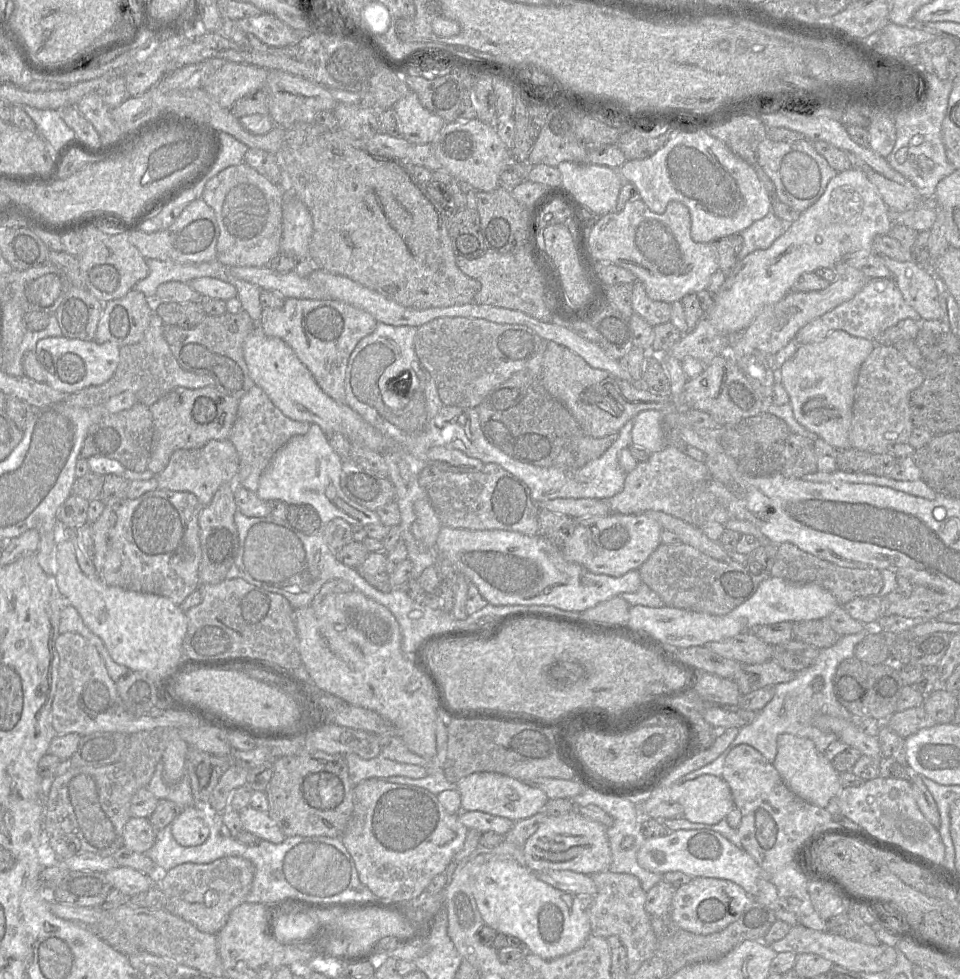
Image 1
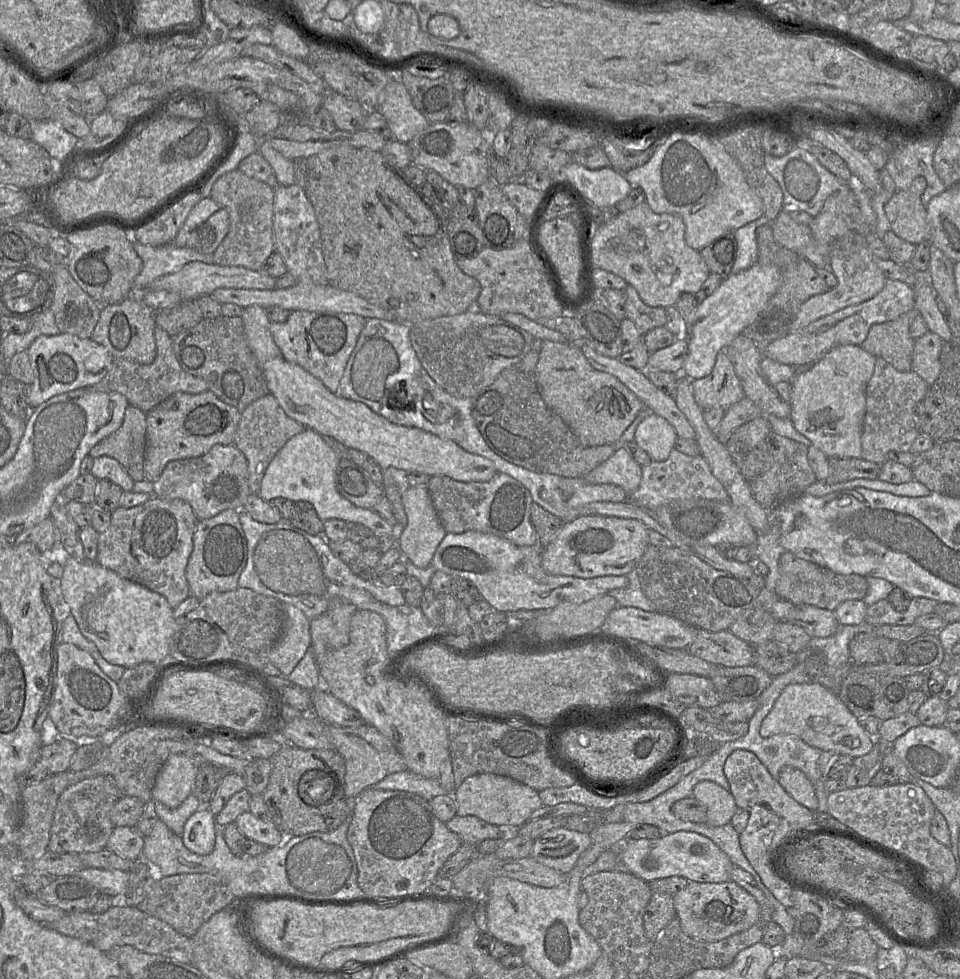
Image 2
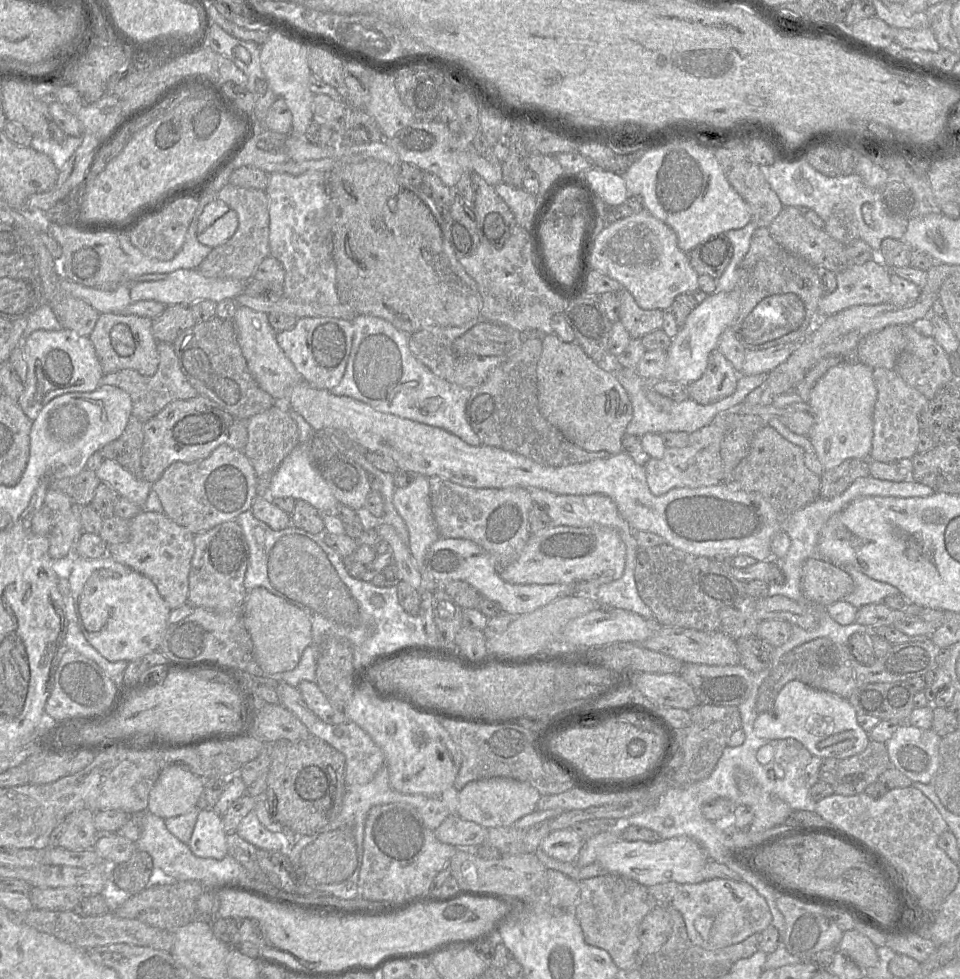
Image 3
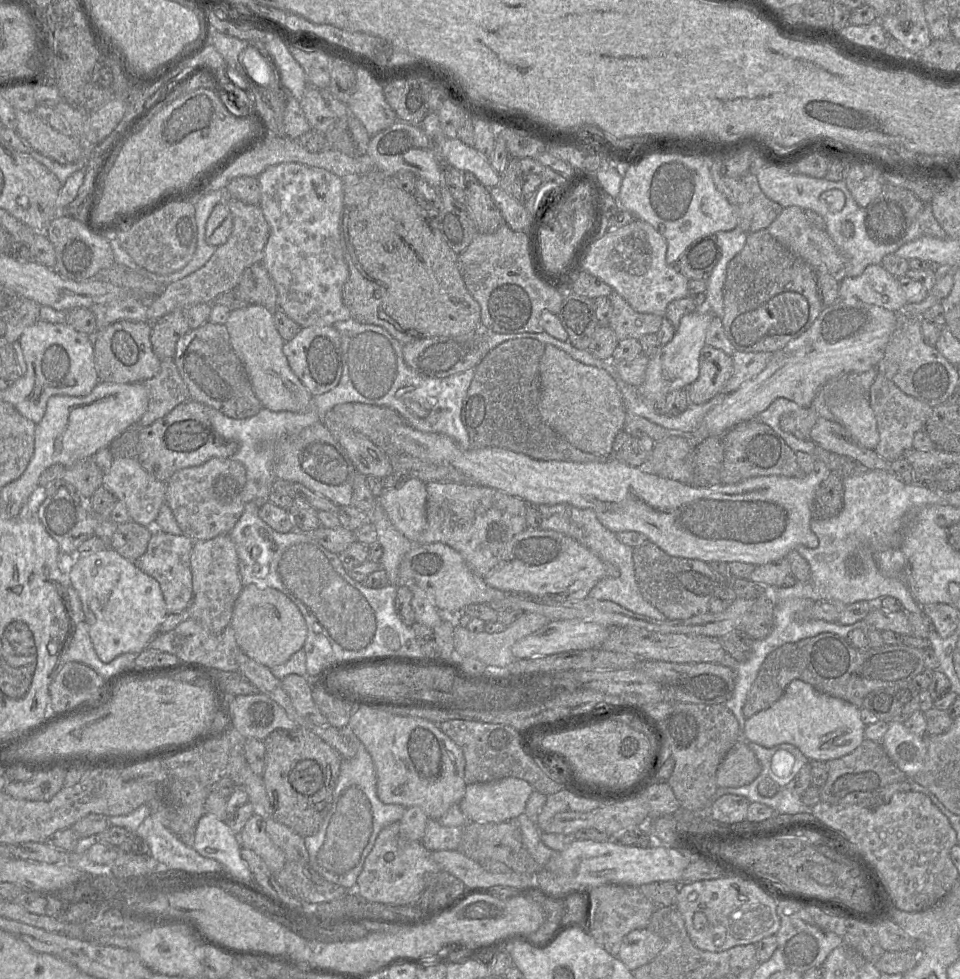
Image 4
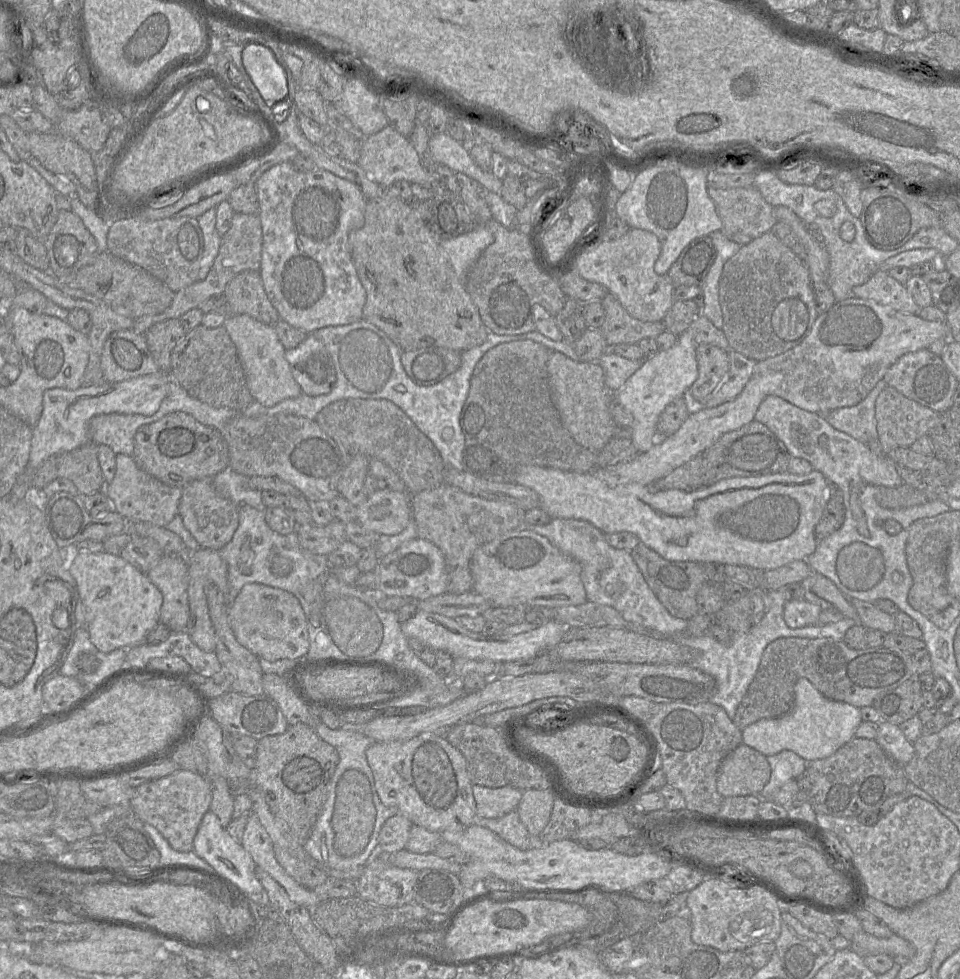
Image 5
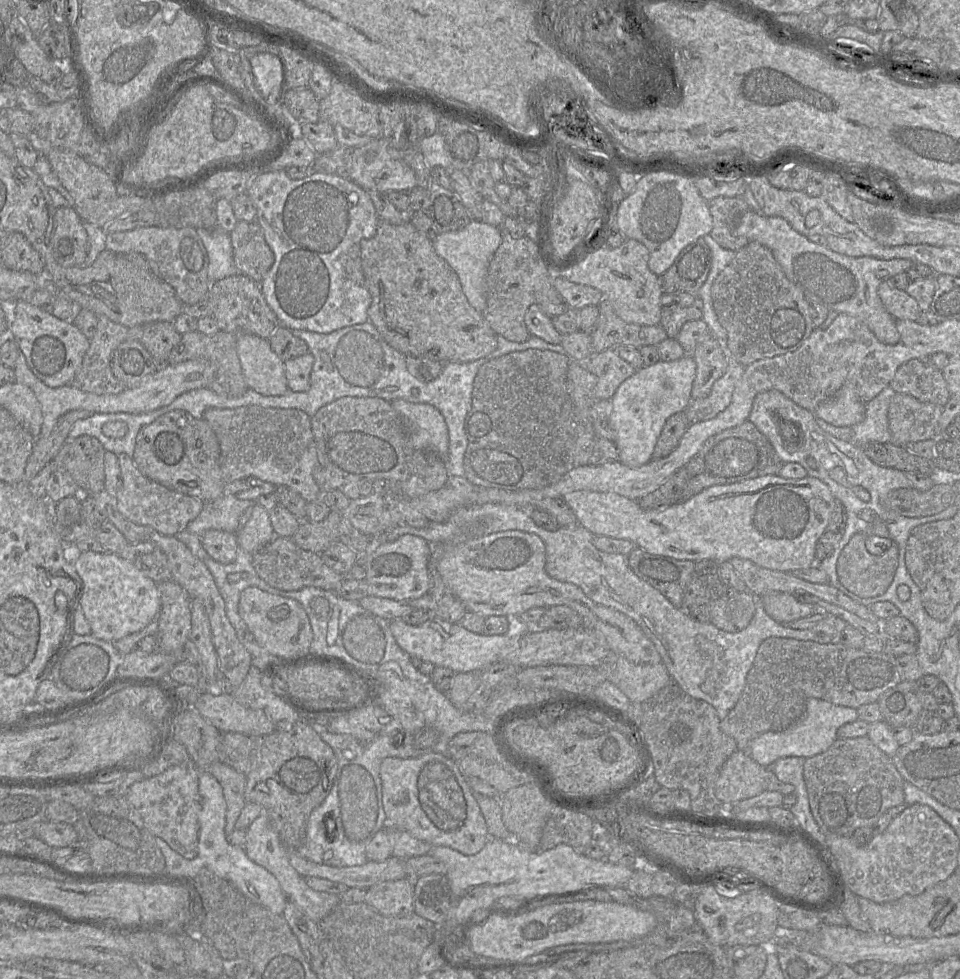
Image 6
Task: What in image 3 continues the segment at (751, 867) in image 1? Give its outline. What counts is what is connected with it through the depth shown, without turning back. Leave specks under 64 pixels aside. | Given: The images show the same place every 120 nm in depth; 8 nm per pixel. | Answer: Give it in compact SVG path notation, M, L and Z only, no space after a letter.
M678 836L657 842L618 840L601 848L595 862L608 874L620 875L649 887L670 881L680 885L705 881L704 868L708 857L698 842L687 836Z

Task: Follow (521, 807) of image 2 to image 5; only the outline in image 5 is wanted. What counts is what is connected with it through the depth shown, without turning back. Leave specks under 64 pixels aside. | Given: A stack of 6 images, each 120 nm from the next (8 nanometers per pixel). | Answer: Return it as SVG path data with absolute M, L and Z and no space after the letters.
M472 784L477 819L499 818L515 810L521 800L523 791L525 790L512 786L489 788Z

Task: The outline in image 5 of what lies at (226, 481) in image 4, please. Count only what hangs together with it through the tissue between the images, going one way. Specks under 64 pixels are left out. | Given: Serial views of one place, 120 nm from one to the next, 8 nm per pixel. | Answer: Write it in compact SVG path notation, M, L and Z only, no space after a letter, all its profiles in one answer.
M213 478L199 479L182 488L178 515L200 547L219 551L232 539L238 527L239 506L221 497L215 491Z

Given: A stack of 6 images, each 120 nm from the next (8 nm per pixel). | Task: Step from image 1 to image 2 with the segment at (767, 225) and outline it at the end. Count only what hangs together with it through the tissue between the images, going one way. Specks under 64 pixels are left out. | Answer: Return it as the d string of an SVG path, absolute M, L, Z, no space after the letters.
M763 215L733 233L738 245L738 254L730 275L738 274L758 263L756 229L770 223L771 222Z

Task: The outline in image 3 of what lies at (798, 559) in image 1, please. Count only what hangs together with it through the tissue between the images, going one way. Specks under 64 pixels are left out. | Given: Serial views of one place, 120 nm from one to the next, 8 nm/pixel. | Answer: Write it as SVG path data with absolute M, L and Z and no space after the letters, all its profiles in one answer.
M808 558L802 567L801 589L804 599L826 608L849 595L854 582L849 574L829 561Z

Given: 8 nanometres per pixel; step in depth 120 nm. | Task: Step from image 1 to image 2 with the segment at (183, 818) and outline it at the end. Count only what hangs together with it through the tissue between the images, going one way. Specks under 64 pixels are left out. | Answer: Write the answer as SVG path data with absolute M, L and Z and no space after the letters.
M199 803L197 811L185 822L181 839L184 846L191 852L199 855L210 854L215 846L216 820L210 811L210 803Z

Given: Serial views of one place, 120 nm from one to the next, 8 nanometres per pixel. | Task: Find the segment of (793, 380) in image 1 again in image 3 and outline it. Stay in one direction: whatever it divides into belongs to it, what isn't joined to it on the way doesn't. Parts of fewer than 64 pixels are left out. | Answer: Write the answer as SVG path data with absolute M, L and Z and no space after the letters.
M849 357L831 367L816 382L808 405L814 412L814 424L808 438L824 471L847 459L868 459L872 449L873 411L877 389L873 369Z

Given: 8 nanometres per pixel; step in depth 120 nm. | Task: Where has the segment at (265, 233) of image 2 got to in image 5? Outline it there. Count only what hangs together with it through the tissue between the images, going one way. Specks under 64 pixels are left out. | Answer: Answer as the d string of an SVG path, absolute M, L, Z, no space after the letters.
M234 212L230 229L222 236L217 257L205 279L175 292L170 306L160 314L146 315L134 320L132 330L138 334L145 332L155 323L170 318L179 319L184 313L199 306L210 297L223 294L227 284L239 273L245 270L259 270L262 259L262 225L258 214L243 214Z

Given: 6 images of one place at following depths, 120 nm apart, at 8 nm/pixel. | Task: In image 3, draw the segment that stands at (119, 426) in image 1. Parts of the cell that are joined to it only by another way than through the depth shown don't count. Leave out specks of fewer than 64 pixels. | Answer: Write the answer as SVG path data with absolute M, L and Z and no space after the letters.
M131 415L121 436L102 446L99 454L104 459L119 463L136 477L142 477L142 447L144 442L144 423Z

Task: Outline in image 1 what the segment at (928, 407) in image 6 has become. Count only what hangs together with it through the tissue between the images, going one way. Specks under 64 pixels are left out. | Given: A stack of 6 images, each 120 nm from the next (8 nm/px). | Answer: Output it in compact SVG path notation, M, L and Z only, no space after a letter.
M875 345L860 367L855 386L849 429L851 447L872 454L883 454L888 452L889 445L909 443L914 429L909 395L923 381L923 372L911 366L893 346Z

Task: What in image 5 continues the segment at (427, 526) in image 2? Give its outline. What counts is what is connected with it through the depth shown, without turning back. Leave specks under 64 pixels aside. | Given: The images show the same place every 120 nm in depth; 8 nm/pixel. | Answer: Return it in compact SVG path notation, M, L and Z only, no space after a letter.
M390 489L377 490L357 507L357 521L377 535L396 535L412 518L411 495Z

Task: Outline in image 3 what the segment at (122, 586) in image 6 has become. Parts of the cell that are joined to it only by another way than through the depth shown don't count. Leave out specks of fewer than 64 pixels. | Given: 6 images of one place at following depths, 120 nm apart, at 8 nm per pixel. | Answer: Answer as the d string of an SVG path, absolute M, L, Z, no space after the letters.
M105 555L94 559L77 557L68 581L81 632L105 659L111 662L131 662L159 649L169 625L168 617L171 610L149 578Z

